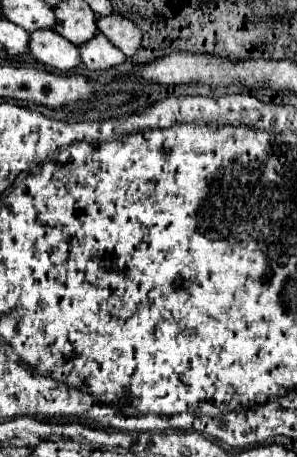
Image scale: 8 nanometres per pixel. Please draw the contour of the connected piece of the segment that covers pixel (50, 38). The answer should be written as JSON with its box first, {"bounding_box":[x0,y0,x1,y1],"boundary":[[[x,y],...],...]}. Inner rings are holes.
{"bounding_box":[29,29,81,71],"boundary":[[[53,29],[31,31],[29,49],[31,49],[31,55],[39,63],[51,65],[51,67],[61,69],[61,71],[75,69],[81,63],[79,49]]]}

